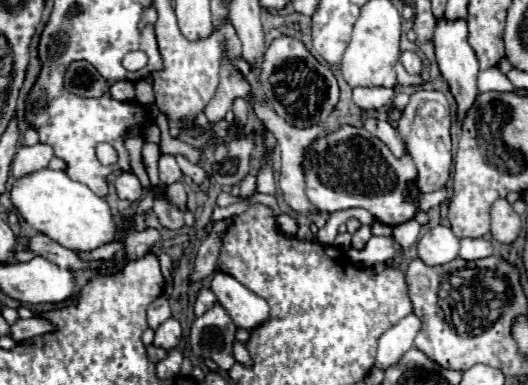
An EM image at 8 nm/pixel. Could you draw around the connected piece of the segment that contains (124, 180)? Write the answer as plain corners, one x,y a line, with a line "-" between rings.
120,174
116,178
116,192
122,200
136,202
142,198
142,184
134,174

